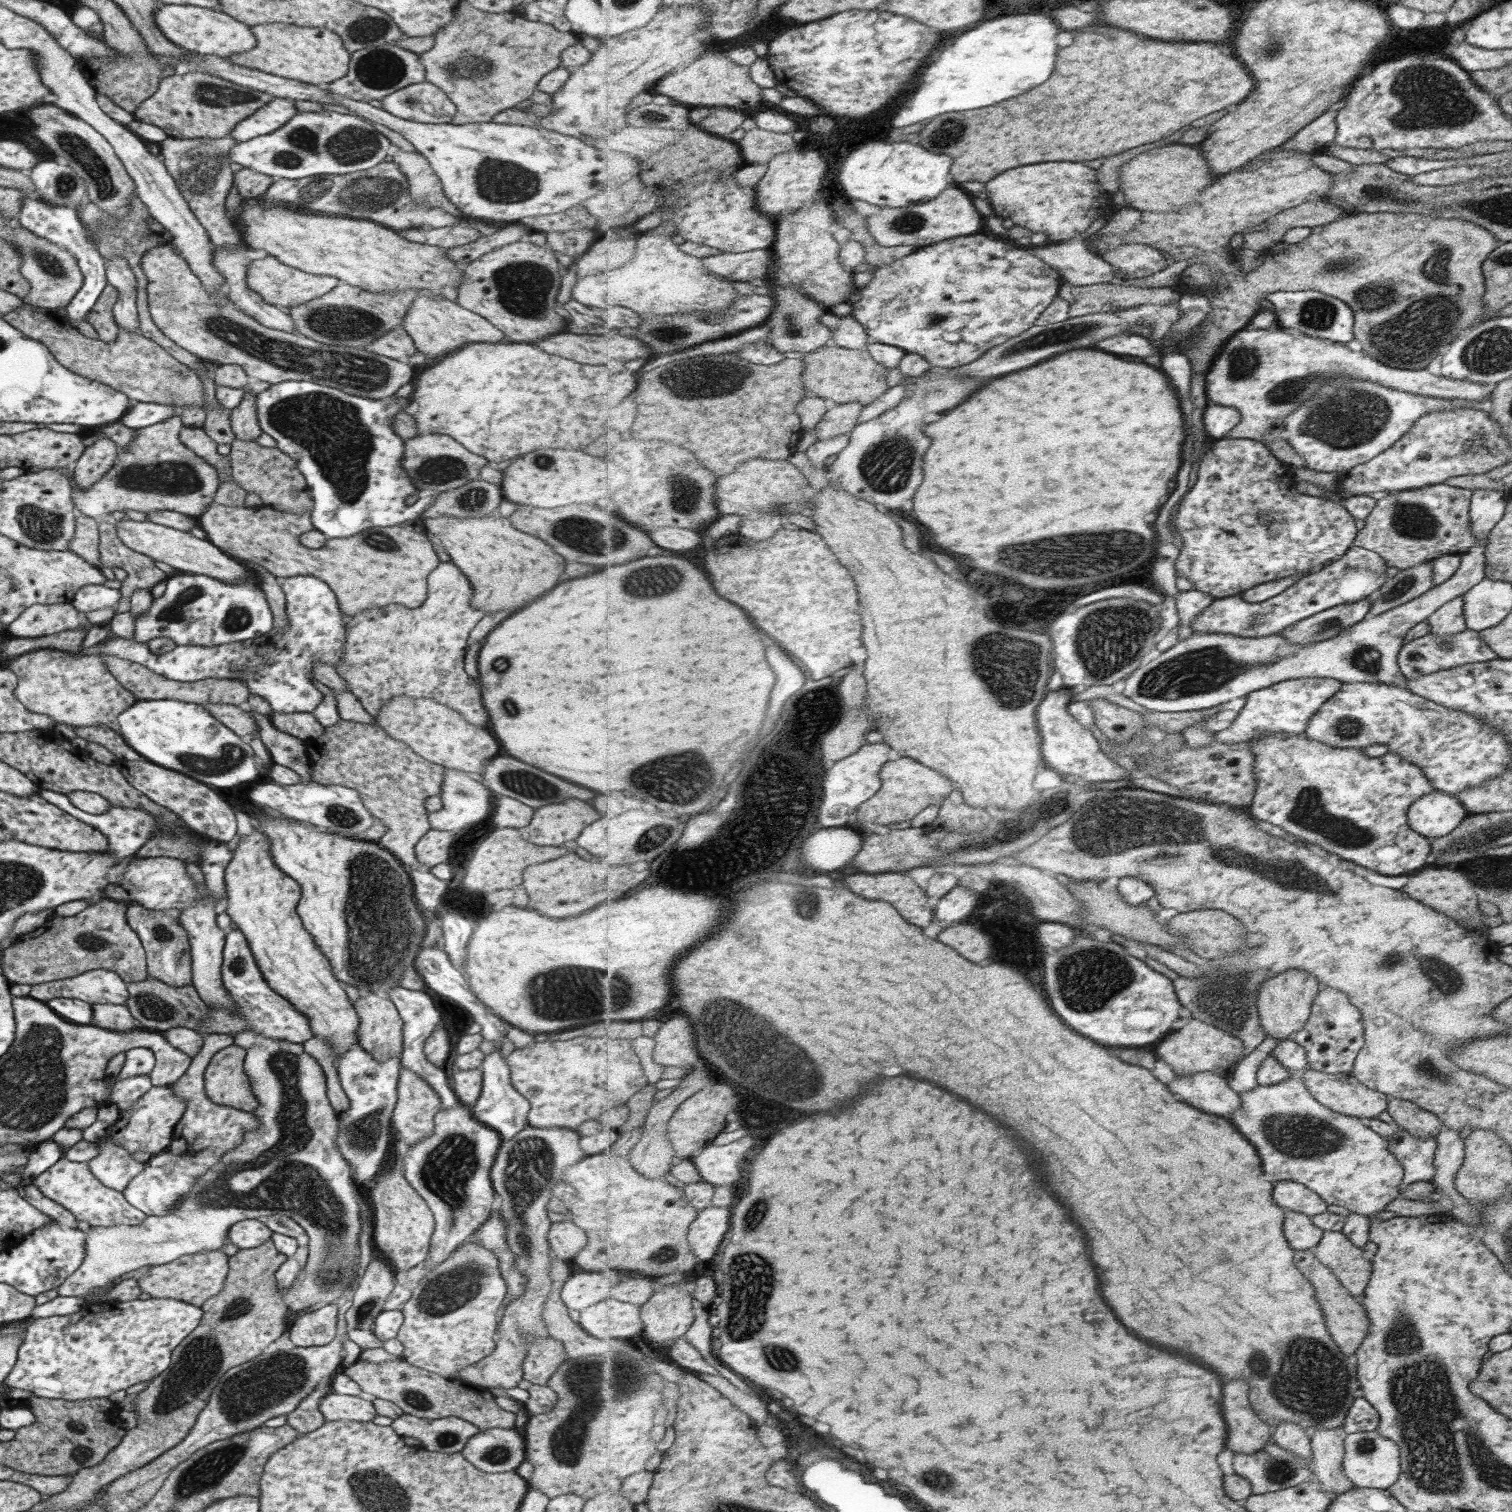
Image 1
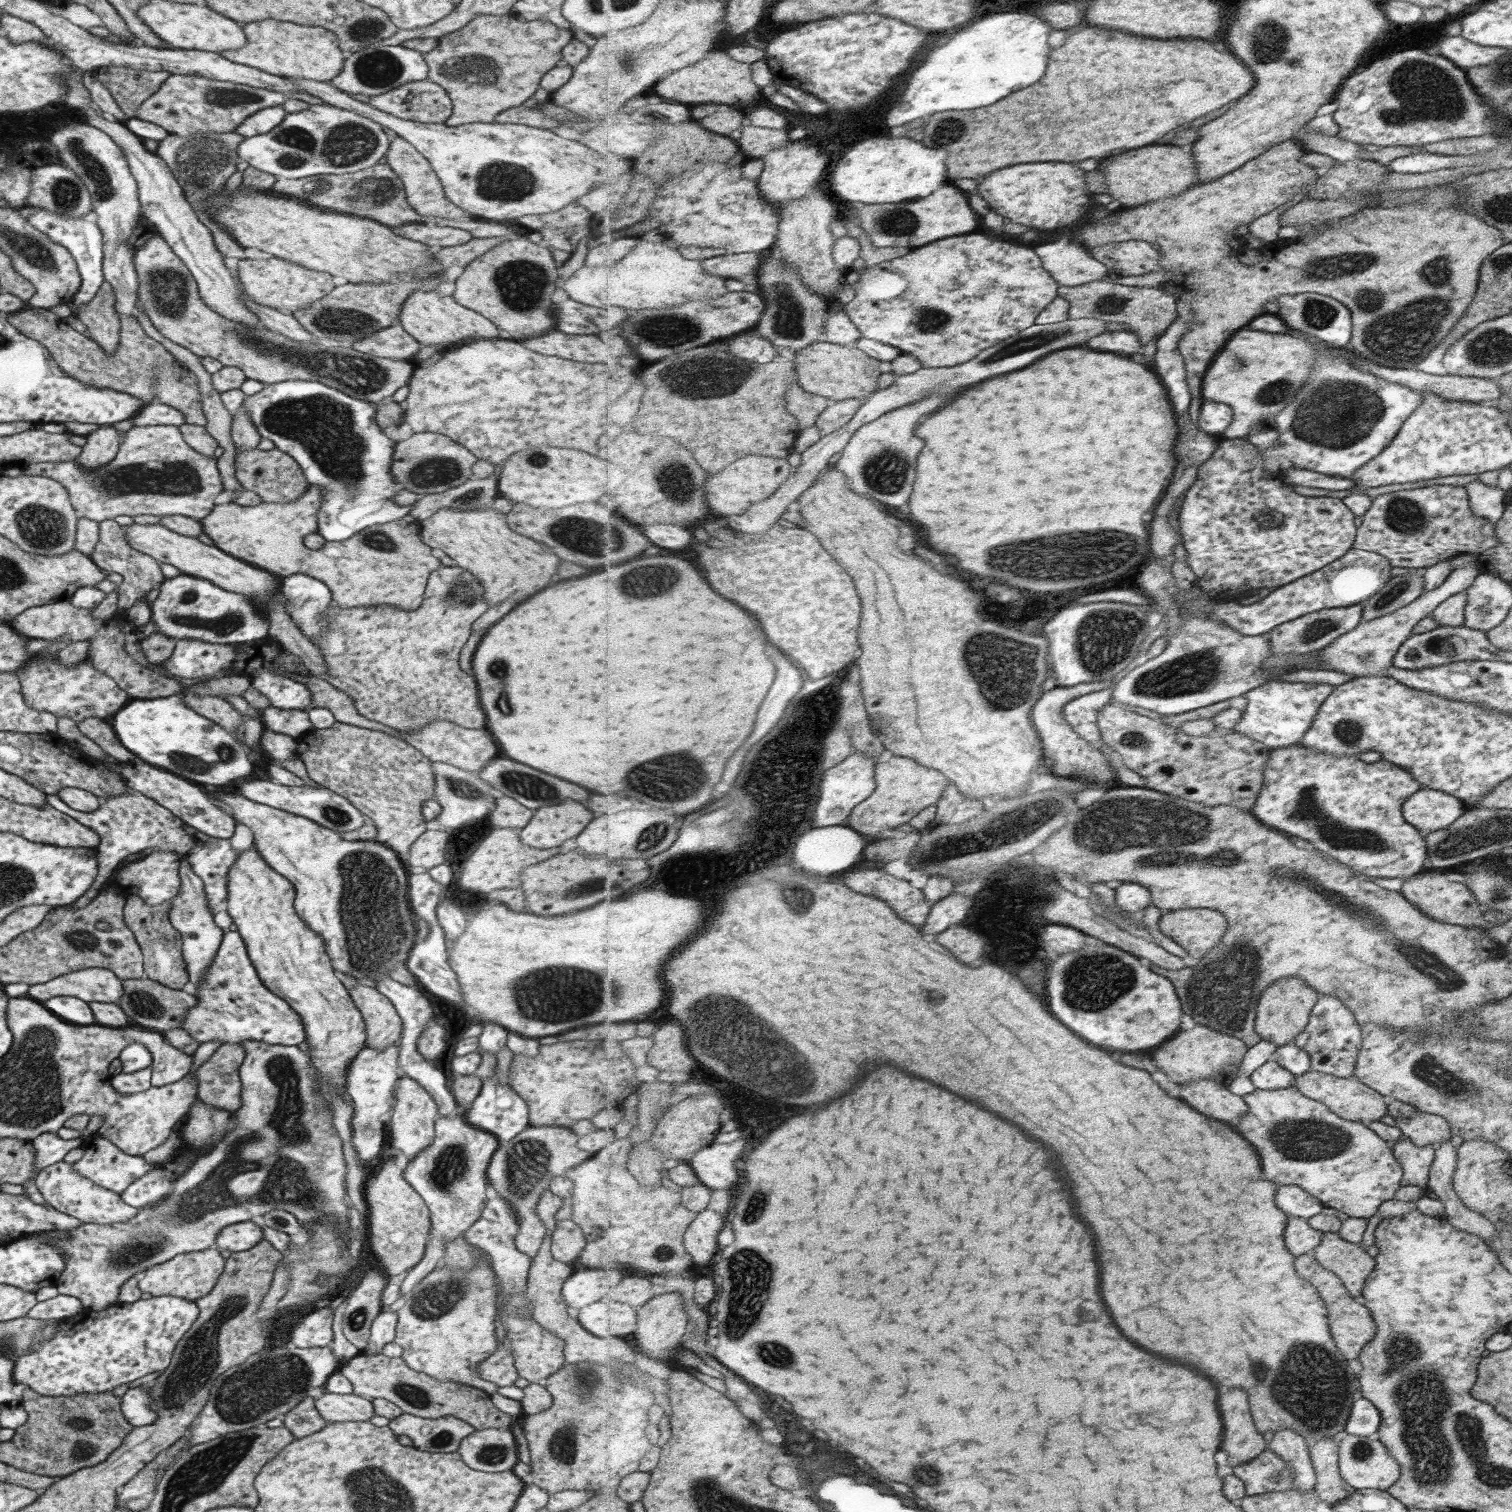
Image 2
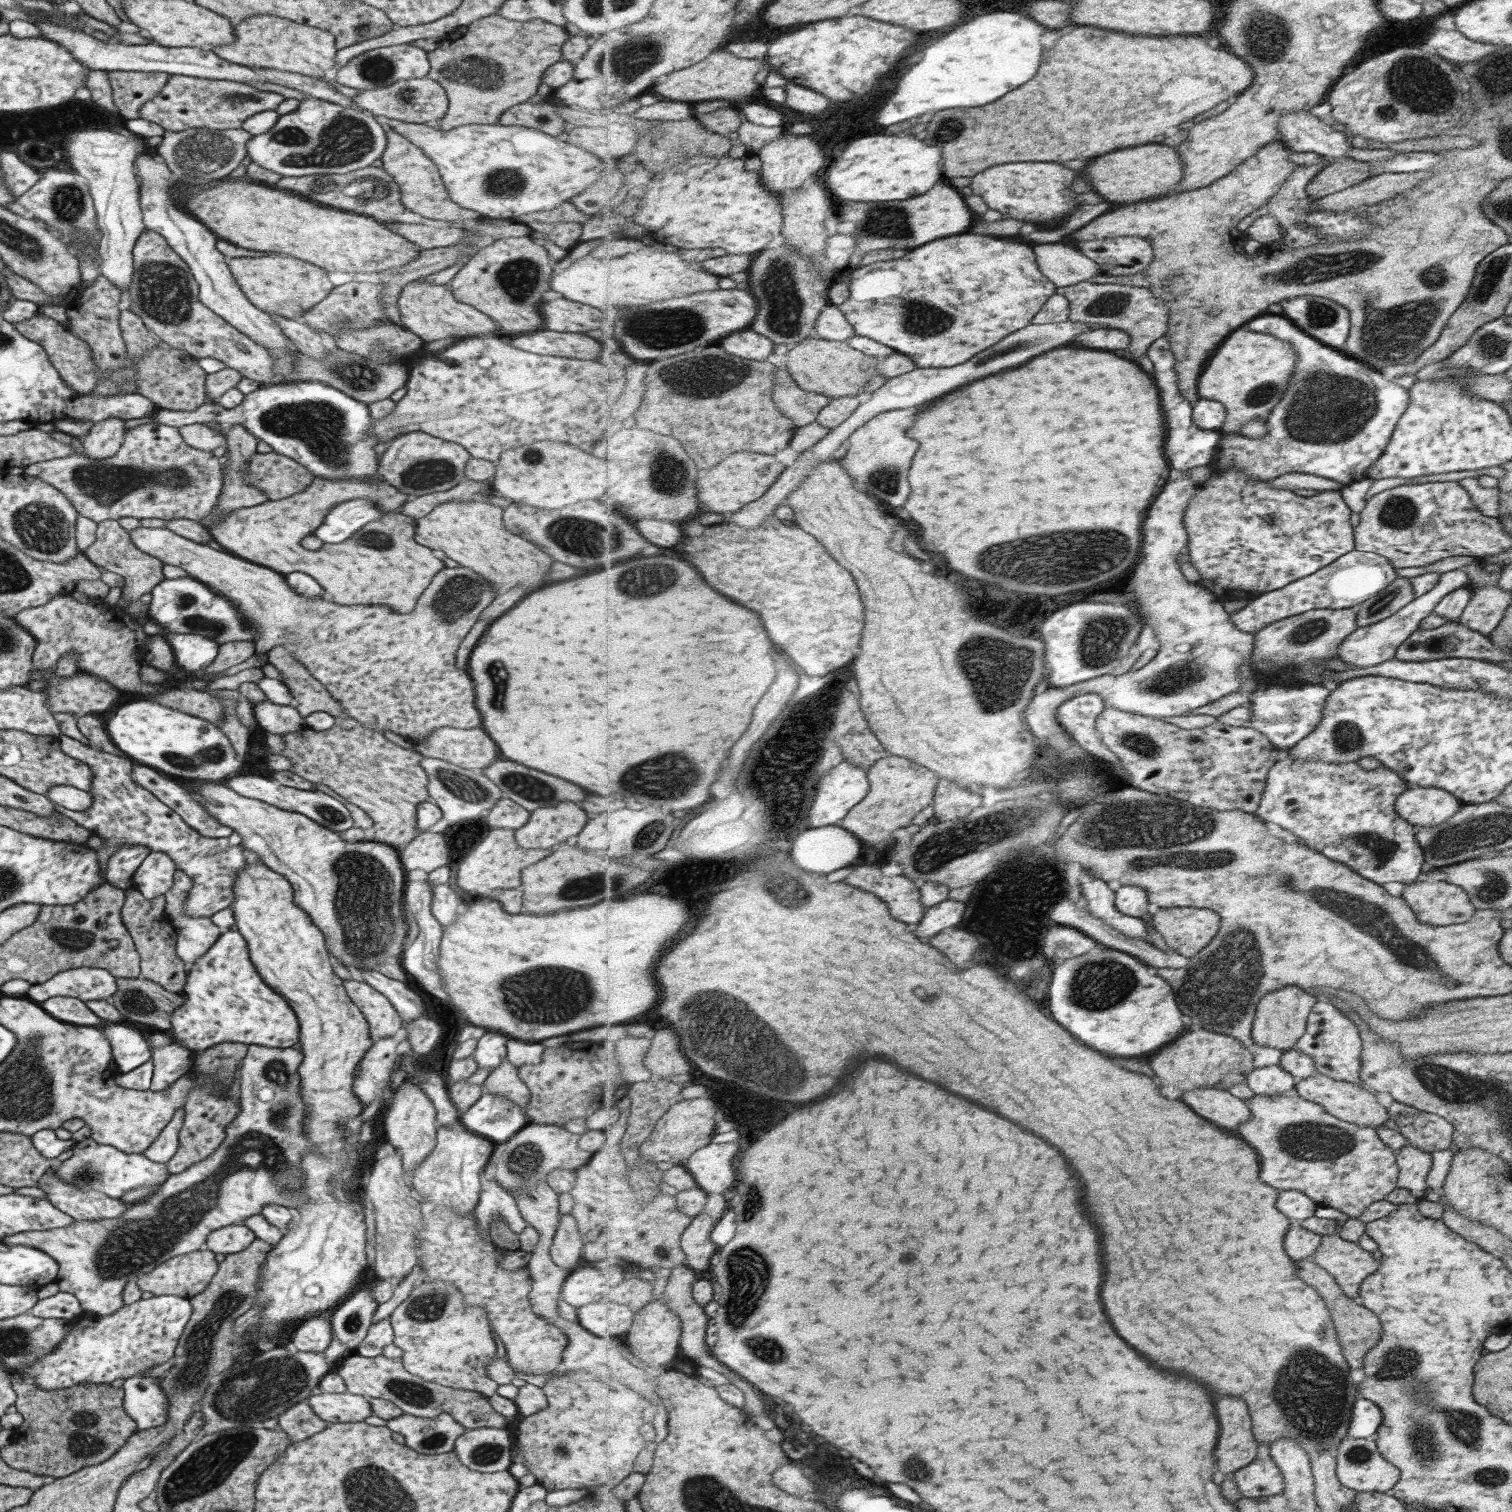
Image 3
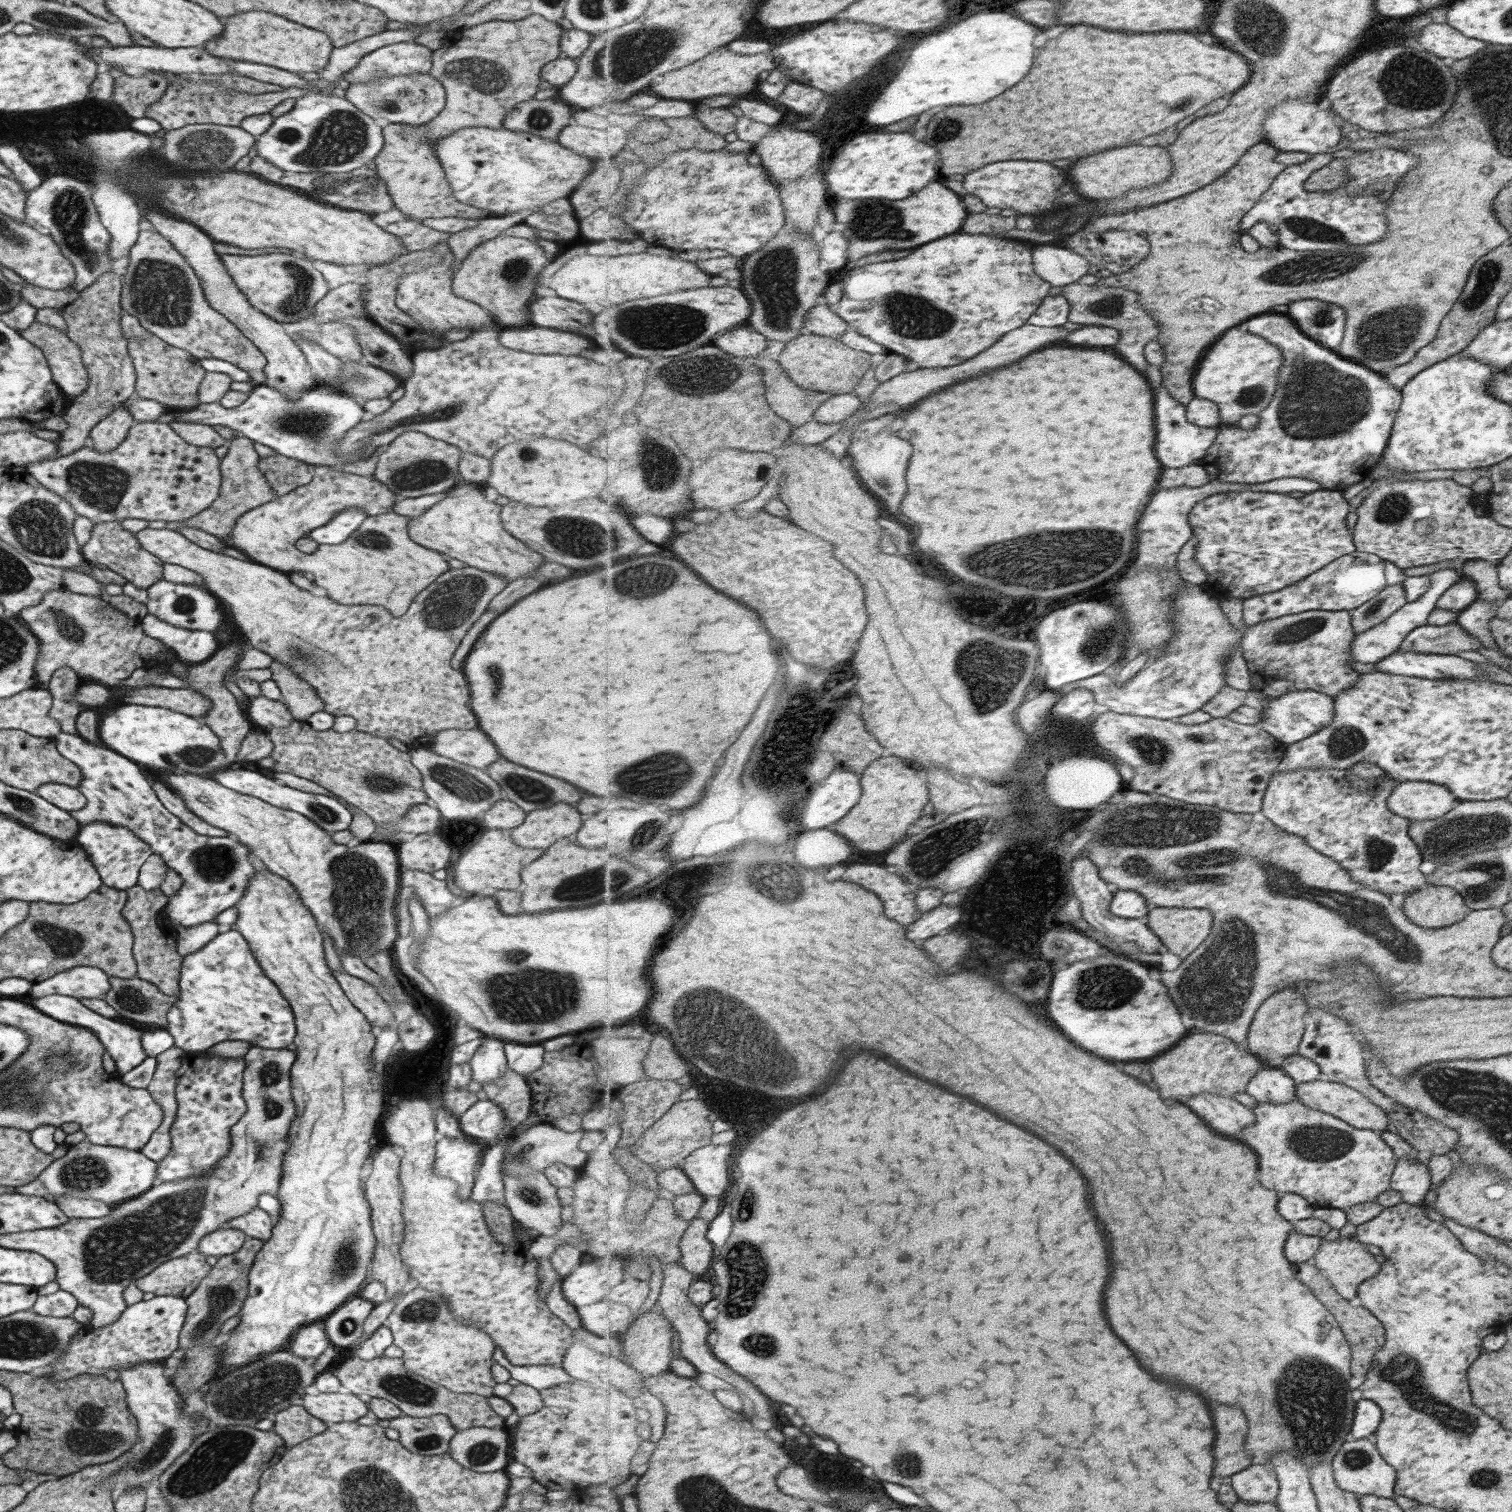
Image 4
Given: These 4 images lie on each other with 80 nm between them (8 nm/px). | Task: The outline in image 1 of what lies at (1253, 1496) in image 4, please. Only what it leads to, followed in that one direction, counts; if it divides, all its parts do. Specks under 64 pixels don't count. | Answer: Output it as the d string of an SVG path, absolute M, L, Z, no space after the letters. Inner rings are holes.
M1269 1441L1262 1451L1254 1452L1253 1454L1234 1453L1234 1458L1233 1466L1235 1466L1235 1472L1251 1481L1255 1495L1282 1491L1313 1477L1310 1464L1307 1464L1302 1458L1296 1457L1287 1449L1282 1449L1273 1441Z

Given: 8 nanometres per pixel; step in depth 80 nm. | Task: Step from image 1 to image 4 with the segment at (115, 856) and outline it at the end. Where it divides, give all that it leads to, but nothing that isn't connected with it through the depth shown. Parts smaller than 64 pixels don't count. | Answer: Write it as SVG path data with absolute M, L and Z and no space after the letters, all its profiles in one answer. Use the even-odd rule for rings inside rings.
M60 732L54 738L54 742L57 753L72 764L77 765L82 774L81 781L79 781L76 789L83 794L86 803L79 810L69 811L69 816L79 822L81 826L94 820L100 820L100 822L111 826L126 828L129 832L132 832L133 836L147 843L151 853L162 856L165 865L173 869L181 877L182 885L178 887L177 892L171 898L168 898L163 910L163 916L169 922L169 926L172 928L175 925L190 927L204 922L211 922L216 914L234 906L243 894L248 878L252 877L255 872L251 864L247 862L250 852L246 846L243 846L239 840L232 841L227 836L201 836L187 825L184 825L155 797L150 782L143 775L142 766L137 763L133 763L118 753L103 748L103 746L87 743L85 739L77 734L71 735Z

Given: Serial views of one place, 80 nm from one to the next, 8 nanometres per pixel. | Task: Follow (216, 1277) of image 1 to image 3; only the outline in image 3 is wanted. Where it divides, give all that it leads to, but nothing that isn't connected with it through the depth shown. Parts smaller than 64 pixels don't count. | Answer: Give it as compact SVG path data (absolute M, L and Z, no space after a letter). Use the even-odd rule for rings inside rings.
M207 1249L193 1251L183 1256L175 1256L165 1260L159 1266L155 1266L151 1272L136 1278L135 1281L141 1292L151 1292L152 1296L173 1295L189 1299L203 1292L217 1271L217 1264L214 1252Z

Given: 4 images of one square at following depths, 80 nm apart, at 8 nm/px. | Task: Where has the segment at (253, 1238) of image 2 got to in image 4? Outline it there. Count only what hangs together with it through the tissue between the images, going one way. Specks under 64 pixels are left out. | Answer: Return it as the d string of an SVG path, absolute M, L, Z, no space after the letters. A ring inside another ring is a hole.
M224 1227L203 1236L203 1239L197 1243L198 1247L195 1248L195 1251L204 1254L205 1257L226 1256L232 1252L237 1252L247 1238L239 1230Z

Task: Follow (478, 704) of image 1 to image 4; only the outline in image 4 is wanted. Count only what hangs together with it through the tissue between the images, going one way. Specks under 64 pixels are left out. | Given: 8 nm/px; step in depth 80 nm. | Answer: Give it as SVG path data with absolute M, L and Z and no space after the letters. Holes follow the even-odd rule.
M146 527L135 532L133 535L143 550L156 556L162 563L176 564L177 566L182 566L198 574L212 595L227 606L227 612L231 616L235 628L237 628L238 633L244 638L246 644L251 648L255 648L255 650L261 650L261 652L267 653L272 658L272 661L287 665L301 680L307 681L315 689L318 697L324 702L324 707L321 711L327 711L333 717L349 716L353 718L356 721L353 730L359 730L359 732L365 732L365 734L371 734L371 736L377 736L377 738L383 738L385 740L388 738L397 739L409 749L428 749L429 746L431 746L431 742L433 742L433 738L443 730L470 730L477 728L475 716L473 716L474 712L470 709L469 690L467 690L465 677L461 671L451 668L449 660L451 660L452 654L457 648L457 644L459 644L459 640L461 640L463 634L467 632L467 628L486 610L489 600L505 588L505 584L503 584L505 578L500 578L496 573L477 570L473 567L466 566L459 569L449 568L443 572L443 576L439 576L439 578L437 578L435 582L431 582L423 592L417 594L417 598L411 602L409 610L407 610L403 616L397 616L397 618L395 618L395 616L391 616L391 614L389 614L385 608L381 608L381 606L365 606L365 604L363 604L363 606L343 606L343 604L335 604L333 600L329 600L329 598L325 598L325 596L313 596L308 591L297 588L297 586L291 584L293 577L286 573L273 570L272 568L251 560L243 561L231 556L226 556L223 553L201 548L193 544L190 540L187 540L184 536L181 536L176 530L172 531L165 527L159 529Z

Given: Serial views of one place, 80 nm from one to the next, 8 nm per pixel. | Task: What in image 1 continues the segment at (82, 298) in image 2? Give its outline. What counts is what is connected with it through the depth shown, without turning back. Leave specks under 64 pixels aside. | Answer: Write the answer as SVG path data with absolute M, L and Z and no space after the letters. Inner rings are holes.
M23 197L20 200L19 212L15 216L17 222L25 230L32 232L34 236L43 238L51 244L55 244L55 247L65 250L67 253L72 253L75 260L79 263L79 272L82 276L81 288L73 295L73 299L64 307L65 319L75 320L75 322L81 322L84 320L89 309L97 300L99 293L105 288L107 281L105 279L105 264L106 261L101 259L99 252L95 249L91 237L84 229L84 226L78 219L78 214L72 208L65 208L60 206L51 206L41 199L32 199L29 197Z

